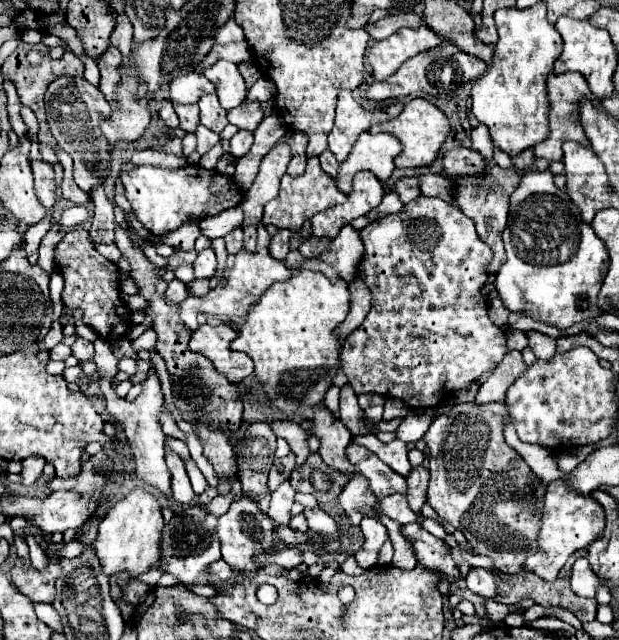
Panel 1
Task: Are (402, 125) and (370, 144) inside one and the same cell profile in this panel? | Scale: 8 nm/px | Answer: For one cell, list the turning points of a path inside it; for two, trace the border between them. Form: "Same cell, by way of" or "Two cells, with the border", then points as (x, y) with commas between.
Two cells, with the border (369, 132), (373, 134), (390, 133), (391, 136), (394, 135), (394, 137), (397, 137), (402, 142), (403, 153), (396, 157), (394, 161), (395, 167)

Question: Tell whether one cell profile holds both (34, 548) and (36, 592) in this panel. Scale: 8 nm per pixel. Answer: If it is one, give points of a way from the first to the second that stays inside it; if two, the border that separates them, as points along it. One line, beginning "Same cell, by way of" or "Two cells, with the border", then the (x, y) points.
Two cells, with the border (30, 560), (35, 569), (42, 571), (42, 569), (44, 569), (44, 567), (48, 565), (48, 557), (46, 557), (45, 549)

